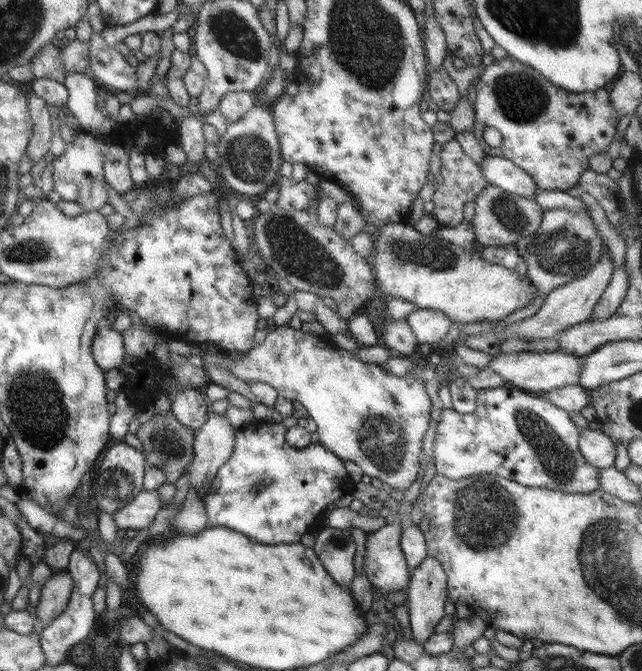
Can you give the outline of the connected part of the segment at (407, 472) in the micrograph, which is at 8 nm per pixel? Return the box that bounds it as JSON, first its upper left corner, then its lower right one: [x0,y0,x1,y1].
[215,325,432,491]

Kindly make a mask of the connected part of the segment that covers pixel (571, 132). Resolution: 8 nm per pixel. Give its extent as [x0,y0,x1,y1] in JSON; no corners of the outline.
[473,56,619,191]

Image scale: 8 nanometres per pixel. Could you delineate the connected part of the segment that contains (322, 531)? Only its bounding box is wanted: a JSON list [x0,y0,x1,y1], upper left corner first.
[313,526,356,588]

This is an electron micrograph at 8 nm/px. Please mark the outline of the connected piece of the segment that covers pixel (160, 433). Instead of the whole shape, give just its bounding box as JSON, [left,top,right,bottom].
[136,412,196,484]

